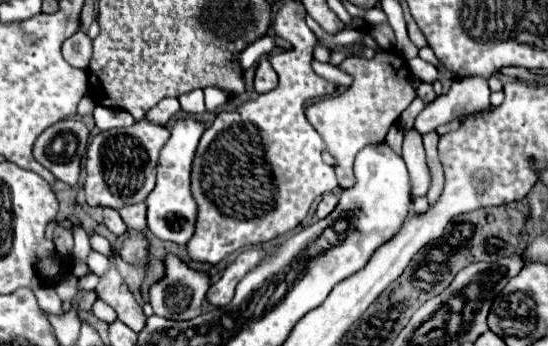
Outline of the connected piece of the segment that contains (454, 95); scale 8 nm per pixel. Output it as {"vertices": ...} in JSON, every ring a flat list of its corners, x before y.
{"vertices":[[483,78,453,80,453,86,447,94,437,96,423,108,423,112,415,118,413,128,419,134,427,134,453,120,465,120,471,114,487,112,491,108,489,96,491,92,487,80]]}

